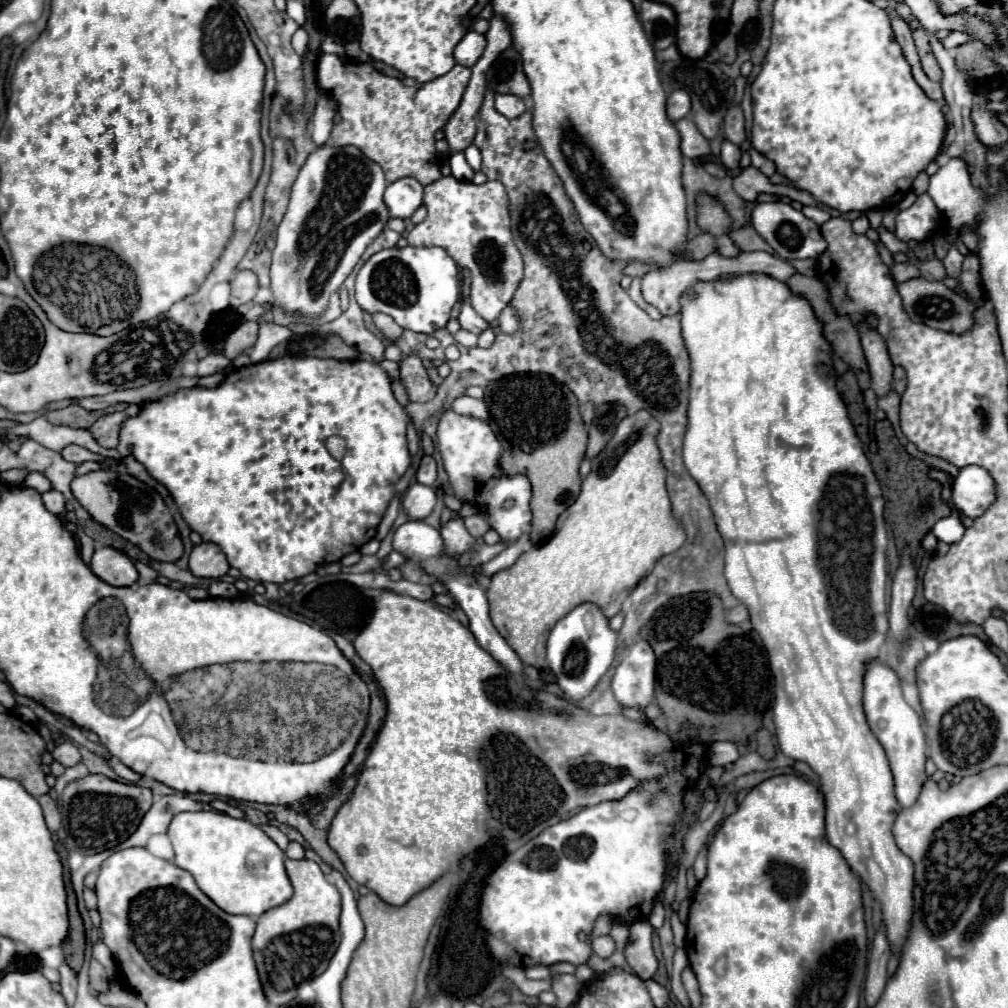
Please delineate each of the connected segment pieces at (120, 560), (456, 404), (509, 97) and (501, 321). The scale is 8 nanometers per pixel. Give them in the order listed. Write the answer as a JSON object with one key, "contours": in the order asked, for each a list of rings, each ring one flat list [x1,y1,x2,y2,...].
{"contours":[[[112,546,96,548,90,568,100,580,112,586,132,586,138,580,138,570,134,562]],[[460,396,452,402,452,410,458,414,468,414,468,416,478,416,482,420,488,420,488,408,484,400,476,400,470,396]],[[496,94,496,110,508,118,516,118,526,110,526,106,514,94]],[[510,306,502,310,502,314,500,314,500,318,498,318,498,326,500,326,502,332,508,332,508,334,512,334,512,332,518,330,518,318,516,318,516,312,514,312]]]}

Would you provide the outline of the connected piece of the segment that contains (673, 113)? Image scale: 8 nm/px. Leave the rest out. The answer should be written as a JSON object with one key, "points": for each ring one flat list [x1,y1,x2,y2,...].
{"points":[[676,90,676,92,668,98,666,110,668,110,668,118,674,120,674,122,680,120,680,118,684,118,684,116,690,112,690,108,692,108,690,96,688,96,688,92,684,92,684,90]]}

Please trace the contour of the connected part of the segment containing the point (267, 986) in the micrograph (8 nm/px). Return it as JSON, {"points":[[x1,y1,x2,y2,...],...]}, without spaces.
{"points":[[288,860,286,872,294,886,294,896,278,906,278,910,264,912,258,918,256,936,252,938,252,952,264,994,270,1004,288,1004,304,980,320,976,340,944,338,916,340,892,324,878,320,866,312,860]]}

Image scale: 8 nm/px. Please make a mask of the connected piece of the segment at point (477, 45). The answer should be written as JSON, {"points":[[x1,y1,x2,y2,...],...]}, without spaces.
{"points":[[470,30,470,32,458,42,458,46,456,46,456,50,454,50,454,58,456,58,456,62,458,62,460,66,472,68,472,66,478,62,478,58,482,56,484,48,486,48,486,38,484,38,482,34]]}

